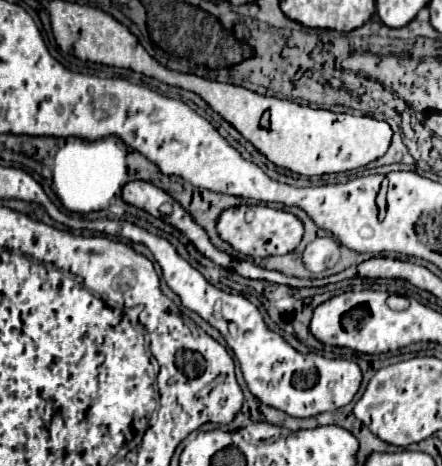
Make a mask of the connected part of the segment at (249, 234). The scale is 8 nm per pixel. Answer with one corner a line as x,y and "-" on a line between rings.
238,206
238,208
228,208
220,214
218,224
216,224
218,236
228,242
234,250
248,254
248,256
274,256
274,254
288,254
292,252
302,236
304,236
304,224
302,220
286,210
276,210
270,206

